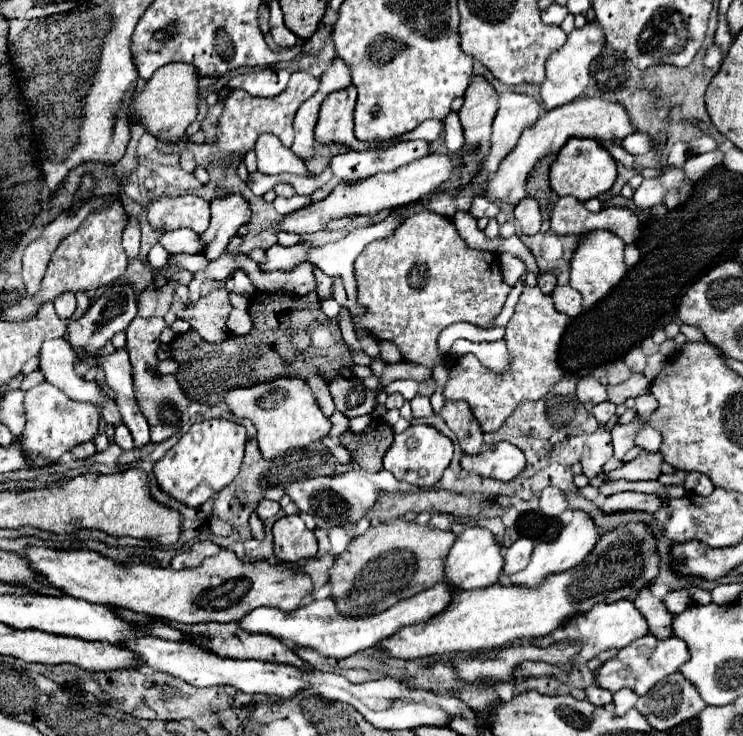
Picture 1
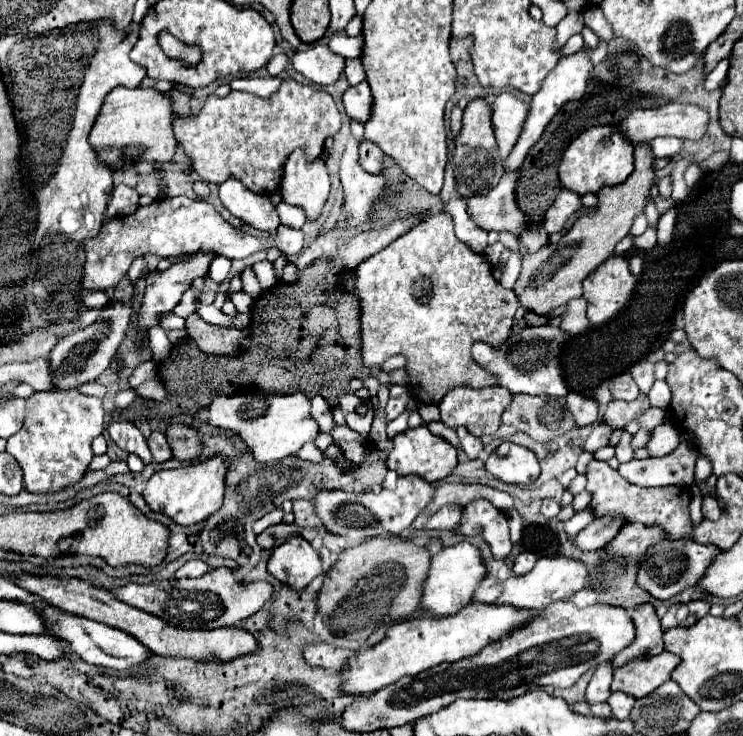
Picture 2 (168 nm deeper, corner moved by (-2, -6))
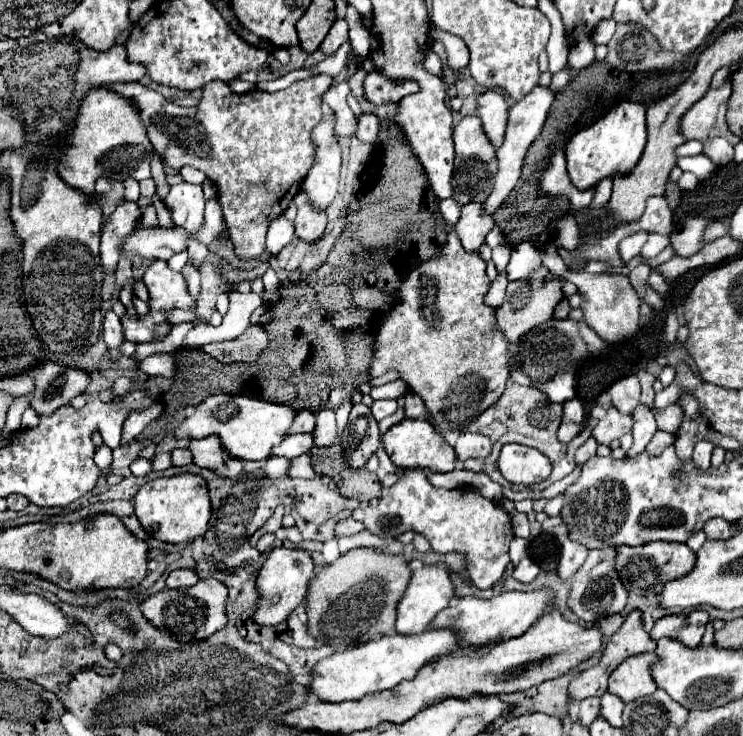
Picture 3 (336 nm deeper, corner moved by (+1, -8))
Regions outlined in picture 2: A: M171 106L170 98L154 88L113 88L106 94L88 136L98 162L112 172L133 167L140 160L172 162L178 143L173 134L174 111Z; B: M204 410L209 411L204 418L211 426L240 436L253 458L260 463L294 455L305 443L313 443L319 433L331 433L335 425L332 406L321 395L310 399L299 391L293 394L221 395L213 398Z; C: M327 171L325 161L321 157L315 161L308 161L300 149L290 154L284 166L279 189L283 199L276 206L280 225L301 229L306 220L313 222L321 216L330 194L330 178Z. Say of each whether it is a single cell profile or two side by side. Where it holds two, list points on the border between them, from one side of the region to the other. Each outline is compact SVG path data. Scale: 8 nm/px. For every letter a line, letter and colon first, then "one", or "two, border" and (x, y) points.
A: one
B: two, border (310, 399), (309, 415), (317, 424), (320, 432)
C: two, border (282, 201), (298, 207), (304, 213), (306, 219)

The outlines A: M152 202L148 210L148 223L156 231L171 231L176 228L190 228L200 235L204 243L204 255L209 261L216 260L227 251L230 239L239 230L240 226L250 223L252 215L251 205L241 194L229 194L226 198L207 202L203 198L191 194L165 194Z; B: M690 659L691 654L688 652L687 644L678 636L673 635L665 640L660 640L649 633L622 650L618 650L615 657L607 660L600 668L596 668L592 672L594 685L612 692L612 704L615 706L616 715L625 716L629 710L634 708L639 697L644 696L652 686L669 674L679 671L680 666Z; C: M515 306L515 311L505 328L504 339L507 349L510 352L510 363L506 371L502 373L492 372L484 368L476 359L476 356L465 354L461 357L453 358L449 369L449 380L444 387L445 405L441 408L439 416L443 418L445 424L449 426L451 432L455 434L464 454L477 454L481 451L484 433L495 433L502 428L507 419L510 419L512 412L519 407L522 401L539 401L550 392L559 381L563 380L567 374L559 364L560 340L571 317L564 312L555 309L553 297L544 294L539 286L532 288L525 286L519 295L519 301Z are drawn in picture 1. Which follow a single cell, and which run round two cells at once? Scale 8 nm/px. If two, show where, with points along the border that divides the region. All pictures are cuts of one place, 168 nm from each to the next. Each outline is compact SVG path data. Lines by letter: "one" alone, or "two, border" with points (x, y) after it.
A: two, border (210, 203), (209, 223), (200, 235)
B: two, border (613, 694), (623, 687), (628, 687), (640, 696)
C: two, border (445, 401), (447, 399), (461, 399), (484, 432)

